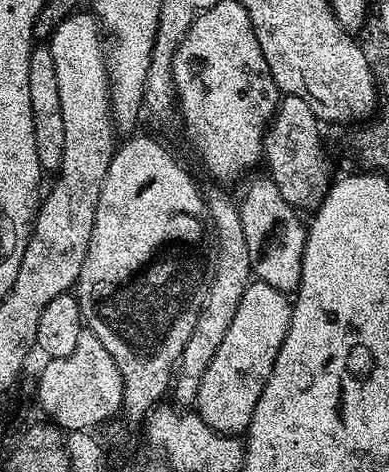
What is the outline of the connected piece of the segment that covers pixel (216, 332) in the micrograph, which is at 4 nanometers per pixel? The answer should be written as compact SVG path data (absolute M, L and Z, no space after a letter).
M217 195L211 199L211 223L217 238L215 243L217 272L213 274L207 301L203 309L199 309L199 321L195 321L195 329L191 329L187 345L183 345L181 361L171 384L171 399L172 395L174 399L172 402L185 409L192 408L196 404L199 381L203 381L203 373L207 373L207 365L211 365L211 360L215 358L219 344L222 343L223 336L235 317L235 309L239 309L239 301L243 301L243 293L251 282L247 241L243 237L243 221L232 198L229 200L225 195Z

